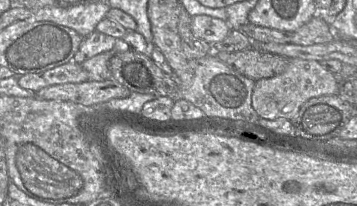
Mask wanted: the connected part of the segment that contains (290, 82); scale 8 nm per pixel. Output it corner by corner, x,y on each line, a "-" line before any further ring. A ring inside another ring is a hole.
290,58
281,74
255,81
251,103
260,118
290,120
310,98
334,94
338,94
338,83
333,73
325,70
318,61

